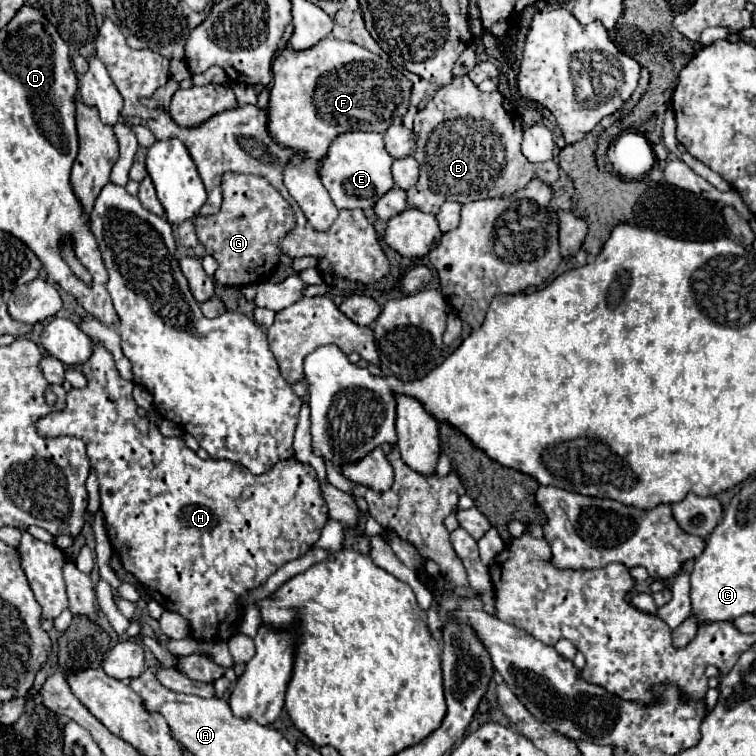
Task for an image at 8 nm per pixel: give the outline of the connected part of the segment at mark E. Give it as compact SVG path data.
M350 131L346 135L338 135L326 153L326 161L320 169L320 179L326 191L330 193L334 205L338 209L366 209L374 207L374 203L394 189L392 167L394 159L384 147L382 133L364 133L364 131Z

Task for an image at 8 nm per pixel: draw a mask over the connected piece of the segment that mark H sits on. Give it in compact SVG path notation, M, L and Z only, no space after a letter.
M94 345L92 357L82 365L82 373L88 379L88 385L84 389L72 389L68 393L66 399L66 407L60 413L48 413L44 417L40 417L36 421L36 431L42 437L60 437L60 435L72 435L72 437L80 437L86 447L88 447L88 457L90 457L90 465L96 469L98 473L98 481L100 481L100 509L106 517L106 531L108 531L108 539L112 543L112 549L120 555L120 561L124 565L126 571L130 571L150 593L152 599L156 599L162 607L166 609L174 609L178 615L182 615L188 625L190 625L190 637L192 639L208 639L208 641L228 641L234 633L238 633L240 625L242 625L242 605L240 605L240 597L244 597L250 589L260 587L266 583L266 579L276 573L284 563L300 559L306 555L306 551L310 551L316 541L320 539L320 531L324 527L324 523L328 521L328 507L326 501L322 497L322 489L320 489L320 481L316 477L316 471L306 465L296 461L294 457L276 463L268 473L264 475L252 475L248 469L244 469L238 463L232 463L228 459L200 459L194 451L190 451L186 447L186 443L180 437L164 437L158 427L154 423L150 423L146 417L138 415L138 405L132 399L132 389L134 383L126 381L120 377L112 355L104 349L104 345Z

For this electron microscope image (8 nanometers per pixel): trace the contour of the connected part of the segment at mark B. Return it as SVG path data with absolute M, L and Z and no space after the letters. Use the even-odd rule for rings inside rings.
M468 75L454 77L450 85L440 87L432 101L418 111L414 119L414 133L418 135L414 157L420 163L420 179L410 187L408 207L436 215L444 201L470 203L488 197L510 197L522 189L530 179L538 177L548 183L558 179L558 163L530 163L522 151L522 119L510 103L496 91L480 91ZM500 143L504 159L500 163Z

